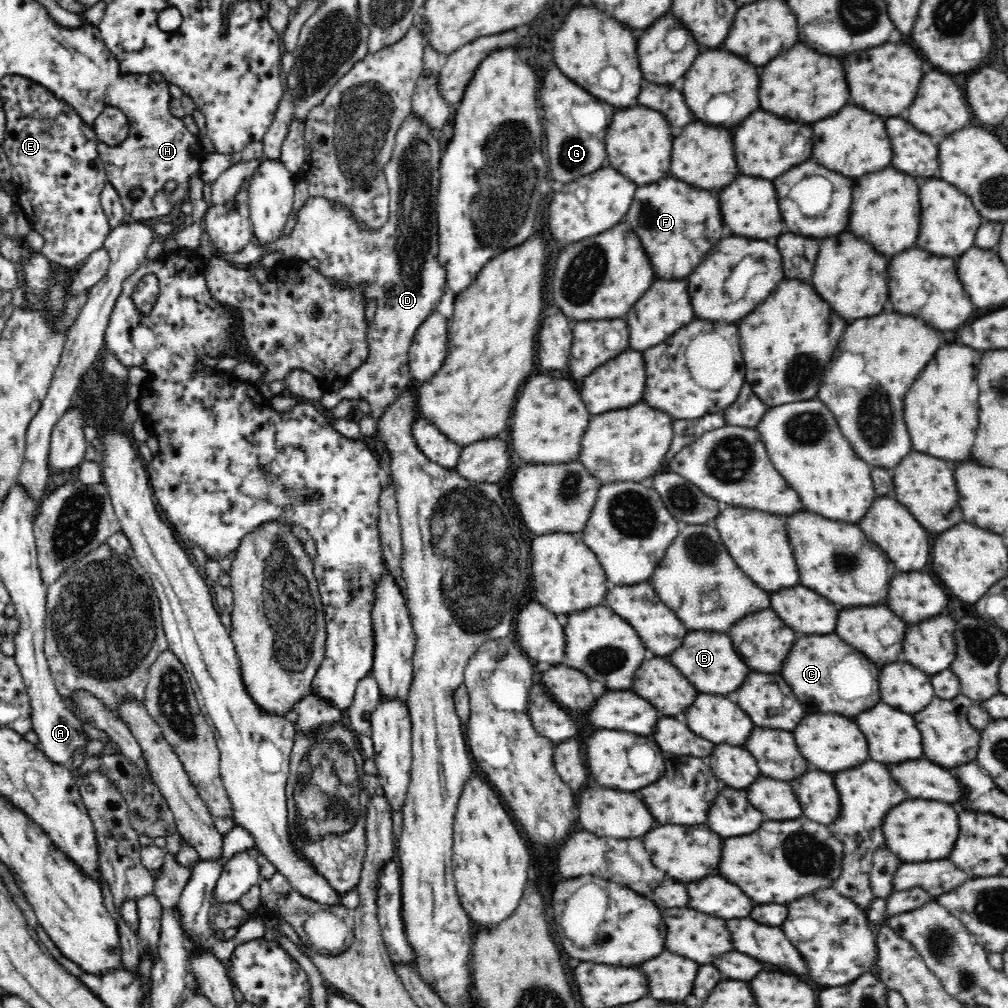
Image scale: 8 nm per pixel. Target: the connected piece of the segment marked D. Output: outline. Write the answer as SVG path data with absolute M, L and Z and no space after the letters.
M411 110L408 116L401 122L395 134L390 158L384 165L383 171L390 189L390 206L388 220L376 229L358 222L354 218L350 207L343 205L334 199L320 196L310 197L302 208L298 210L298 221L294 230L288 234L281 234L273 241L260 243L255 241L244 250L236 254L216 253L212 247L213 256L222 257L228 262L248 265L254 260L260 260L268 254L284 254L293 260L308 261L317 259L320 271L330 277L347 283L348 285L366 285L365 294L369 300L377 302L376 315L369 324L368 346L369 356L357 370L347 377L336 379L334 384L324 387L324 392L316 401L318 406L333 410L342 400L366 400L371 408L371 414L378 418L388 403L397 397L397 394L408 384L413 383L413 376L409 366L410 346L419 327L424 320L433 313L436 305L444 294L445 268L437 259L438 252L438 229L436 203L439 191L439 164L443 157L440 142L434 138L434 129L430 123L424 121L415 110Z

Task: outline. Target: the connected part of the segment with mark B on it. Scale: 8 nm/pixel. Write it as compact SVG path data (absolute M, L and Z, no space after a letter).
M690 632L688 638L684 640L684 646L680 646L680 650L676 650L676 654L672 654L670 658L672 658L672 664L678 666L682 670L682 674L700 692L706 692L706 694L726 696L734 690L738 690L750 672L748 664L734 650L730 636L718 634L718 632Z

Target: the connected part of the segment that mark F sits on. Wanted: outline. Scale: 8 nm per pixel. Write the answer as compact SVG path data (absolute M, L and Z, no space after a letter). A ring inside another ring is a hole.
M674 176L662 178L650 186L640 186L640 190L636 190L634 204L626 214L626 222L630 222L636 234L640 234L660 278L684 278L686 274L690 274L710 252L710 248L694 246L700 238L706 238L706 232L708 238L714 240L714 244L724 236L724 222L718 196L710 190L690 186L688 182L678 180ZM696 226L706 228L700 228L698 234Z

